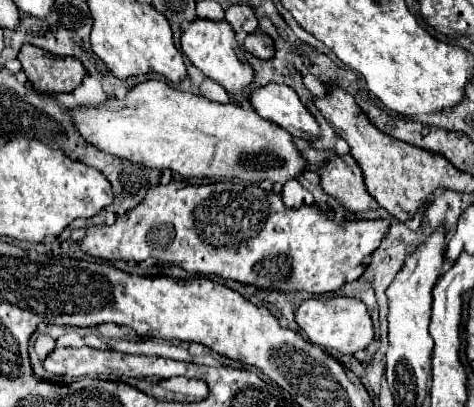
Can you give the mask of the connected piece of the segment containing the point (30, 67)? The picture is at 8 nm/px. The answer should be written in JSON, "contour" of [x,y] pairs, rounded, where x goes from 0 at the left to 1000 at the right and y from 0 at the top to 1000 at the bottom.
{"contour":[[[51,111],[38,135],[46,174],[68,214],[97,229],[152,229],[177,194],[181,170],[156,140],[118,140],[72,111]]]}

